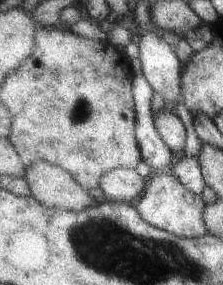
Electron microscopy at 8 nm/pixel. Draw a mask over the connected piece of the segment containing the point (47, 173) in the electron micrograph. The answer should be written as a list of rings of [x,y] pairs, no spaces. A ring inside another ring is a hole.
[[[40,161],[28,167],[25,179],[32,195],[46,206],[79,213],[98,205],[64,167],[51,162]]]

